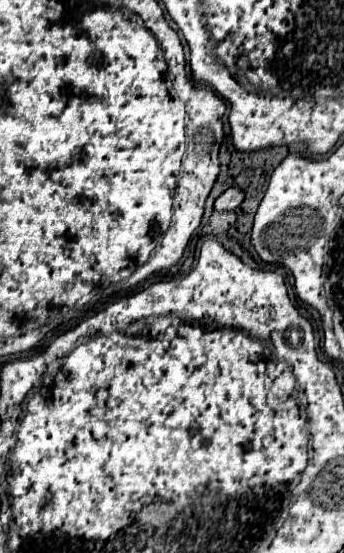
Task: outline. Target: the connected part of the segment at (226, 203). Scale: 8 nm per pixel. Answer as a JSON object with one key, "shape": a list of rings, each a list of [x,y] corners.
{"shape":[[[230,186],[226,192],[222,192],[218,198],[216,198],[216,204],[214,208],[218,212],[224,212],[224,210],[236,210],[244,200],[244,190],[238,188],[238,186]]]}

